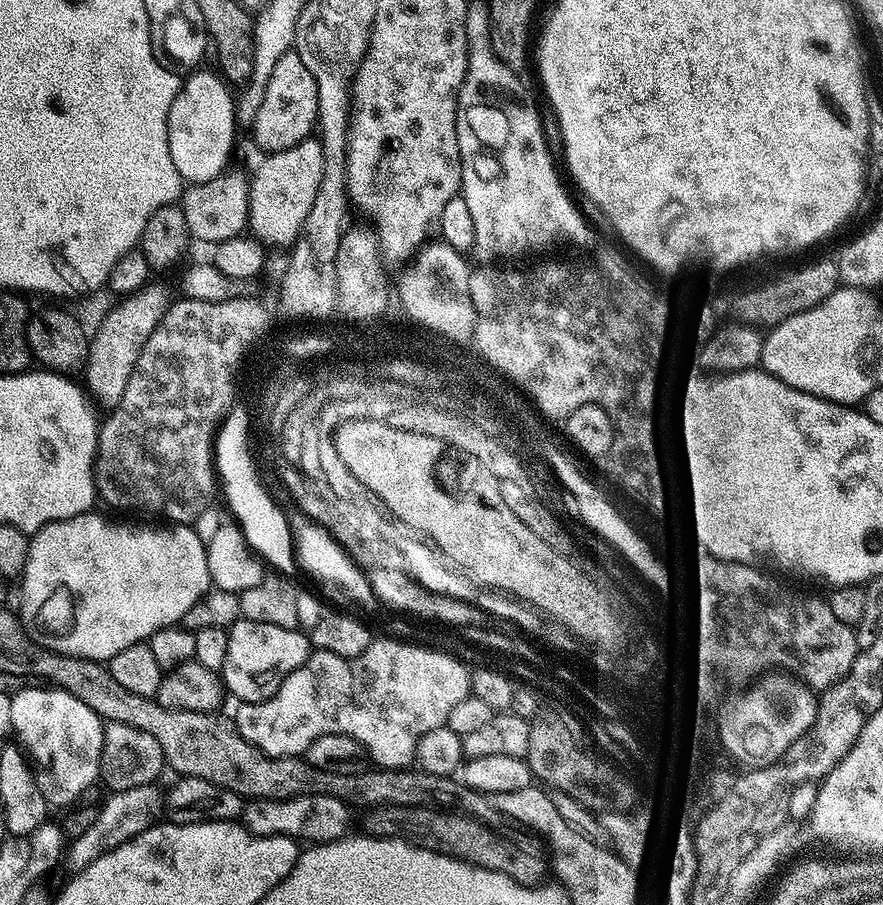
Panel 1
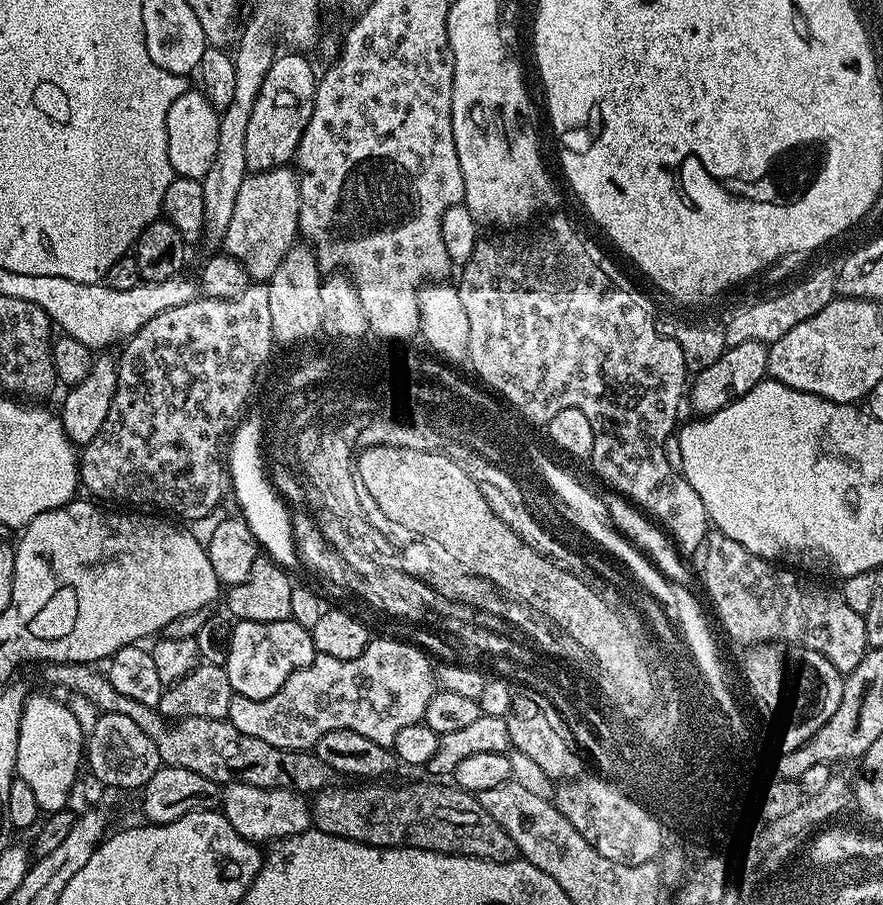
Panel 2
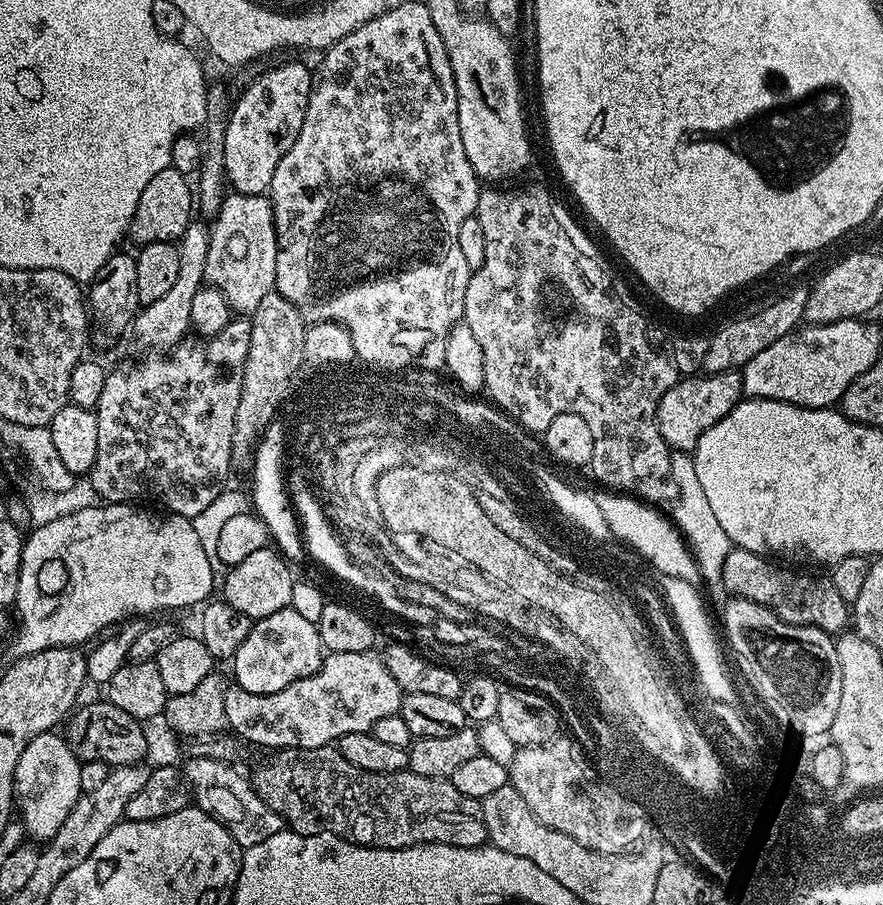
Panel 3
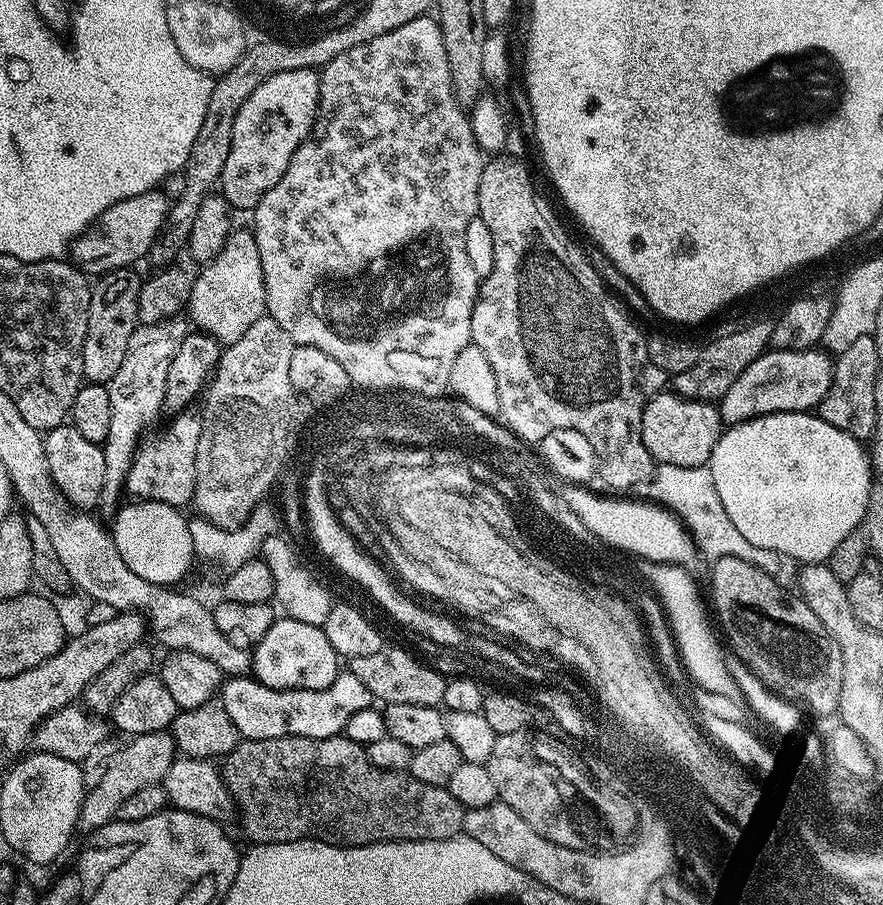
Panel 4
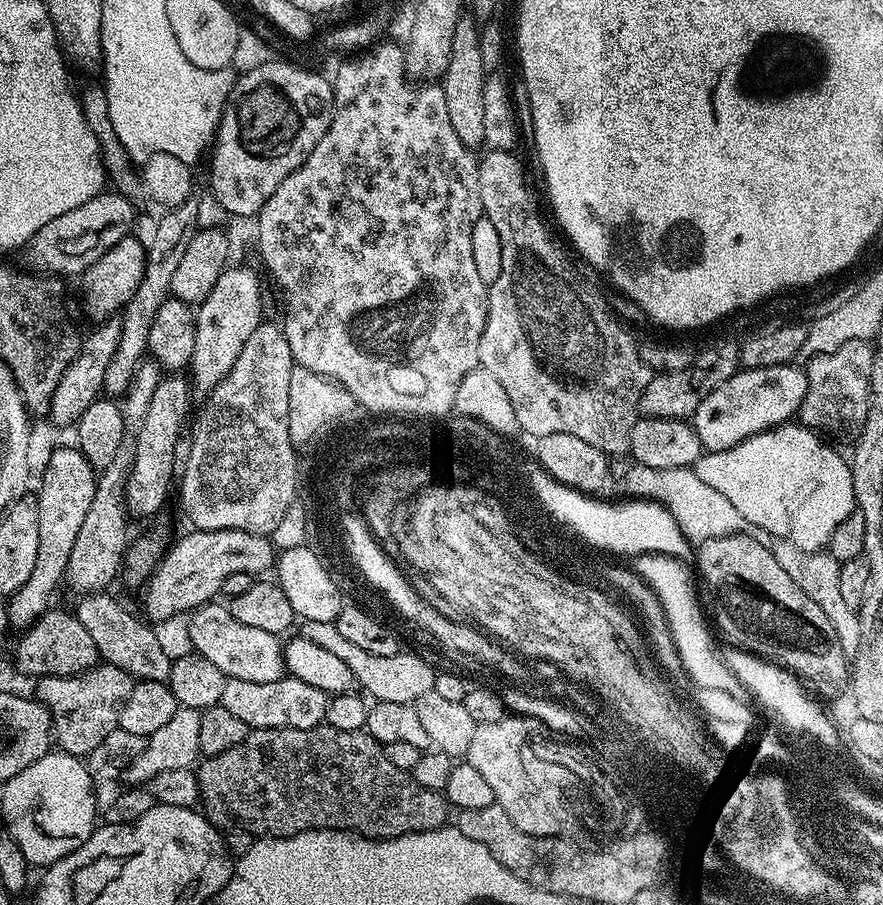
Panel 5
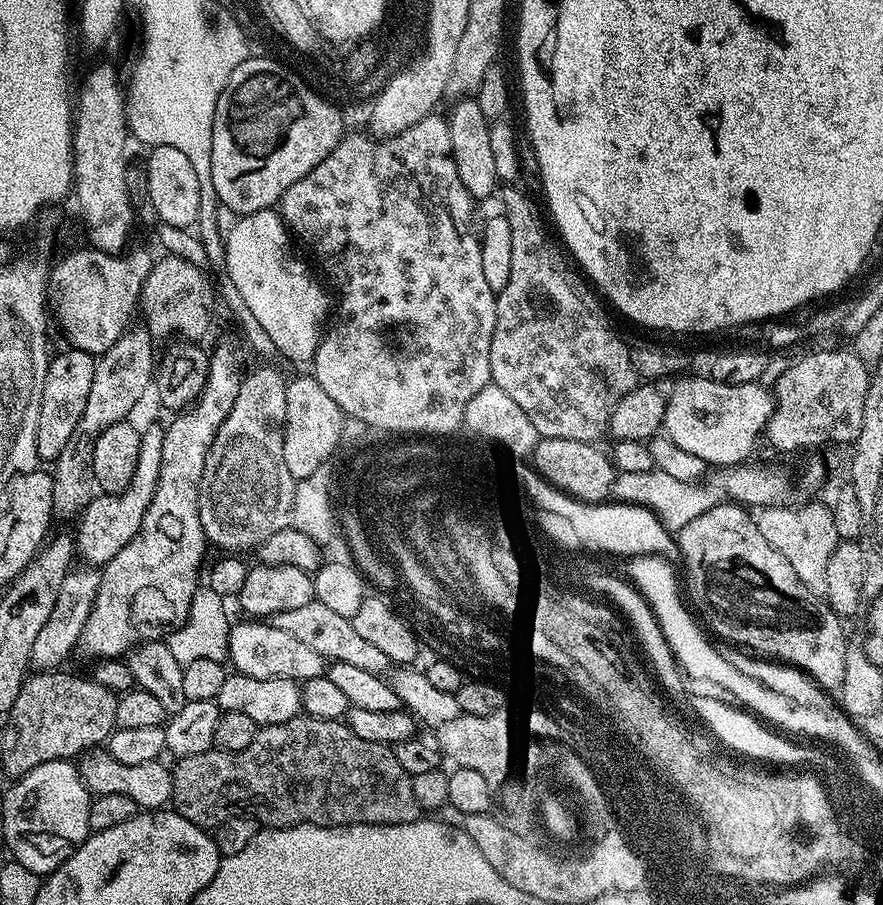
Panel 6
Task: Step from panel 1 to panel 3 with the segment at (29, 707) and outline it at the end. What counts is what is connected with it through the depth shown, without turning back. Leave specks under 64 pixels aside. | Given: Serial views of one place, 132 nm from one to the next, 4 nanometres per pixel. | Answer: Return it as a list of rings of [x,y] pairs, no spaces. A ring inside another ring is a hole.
[[[59,731],[43,732],[22,750],[18,758],[18,766],[14,770],[14,804],[18,809],[19,823],[33,841],[47,842],[58,834],[62,822],[66,822],[66,814],[74,810],[80,797],[80,765],[81,761],[70,750],[67,740]]]

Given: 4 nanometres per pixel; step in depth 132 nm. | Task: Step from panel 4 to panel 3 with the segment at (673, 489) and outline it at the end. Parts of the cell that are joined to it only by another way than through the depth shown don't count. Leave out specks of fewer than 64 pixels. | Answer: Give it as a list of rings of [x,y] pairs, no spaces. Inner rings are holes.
[[[673,451],[671,460],[671,476],[678,486],[679,494],[673,503],[673,523],[679,528],[684,537],[692,557],[700,571],[700,579],[706,585],[719,585],[722,581],[722,566],[726,562],[726,556],[733,550],[731,538],[726,530],[718,523],[717,515],[710,507],[709,499],[703,493],[701,478],[698,476],[695,459],[687,452]]]

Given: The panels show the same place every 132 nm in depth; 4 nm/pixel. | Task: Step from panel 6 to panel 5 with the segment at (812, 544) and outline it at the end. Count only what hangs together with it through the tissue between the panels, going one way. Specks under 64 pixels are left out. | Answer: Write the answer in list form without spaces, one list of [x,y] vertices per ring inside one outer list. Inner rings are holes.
[[[775,539],[770,547],[774,558],[778,561],[778,566],[781,566],[782,570],[790,575],[795,584],[812,601],[818,603],[822,612],[826,614],[826,618],[829,619],[839,638],[839,645],[842,646],[845,656],[849,658],[855,657],[858,645],[861,642],[861,620],[857,609],[843,599],[840,578],[841,563],[827,551],[804,551],[800,547],[794,546],[789,540]]]

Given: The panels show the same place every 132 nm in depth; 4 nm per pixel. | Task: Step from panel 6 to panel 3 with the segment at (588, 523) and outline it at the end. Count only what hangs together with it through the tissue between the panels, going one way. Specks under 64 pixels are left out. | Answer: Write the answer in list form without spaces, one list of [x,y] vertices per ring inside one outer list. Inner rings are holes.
[[[600,490],[600,493],[596,492],[594,497],[599,509],[602,510],[607,531],[624,536],[625,539],[636,544],[641,559],[647,561],[659,575],[678,578],[695,586],[701,583],[700,571],[696,560],[692,557],[692,551],[689,550],[679,528],[667,515],[664,517],[660,513],[663,511],[631,495],[617,494],[612,490]]]

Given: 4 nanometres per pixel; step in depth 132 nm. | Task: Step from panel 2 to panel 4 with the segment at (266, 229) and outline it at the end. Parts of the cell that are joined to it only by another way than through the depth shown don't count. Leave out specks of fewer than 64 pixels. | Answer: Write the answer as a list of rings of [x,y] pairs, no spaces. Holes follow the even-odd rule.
[[[237,227],[226,238],[222,250],[212,260],[203,265],[200,273],[195,273],[192,282],[192,293],[186,305],[187,315],[191,323],[206,336],[213,336],[222,346],[238,342],[260,316],[265,315],[266,290],[264,289],[264,275],[262,274],[262,258],[258,258],[258,242],[255,231]]]

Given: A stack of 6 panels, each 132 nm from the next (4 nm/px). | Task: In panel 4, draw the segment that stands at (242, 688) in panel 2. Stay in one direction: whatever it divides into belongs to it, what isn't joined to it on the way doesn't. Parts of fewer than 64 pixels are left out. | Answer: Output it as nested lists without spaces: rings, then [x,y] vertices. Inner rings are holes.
[[[289,616],[273,619],[270,630],[262,634],[250,655],[251,675],[274,690],[326,690],[342,671],[342,658],[334,650],[334,646],[330,646],[330,638],[326,638],[323,627],[310,622],[298,622]]]

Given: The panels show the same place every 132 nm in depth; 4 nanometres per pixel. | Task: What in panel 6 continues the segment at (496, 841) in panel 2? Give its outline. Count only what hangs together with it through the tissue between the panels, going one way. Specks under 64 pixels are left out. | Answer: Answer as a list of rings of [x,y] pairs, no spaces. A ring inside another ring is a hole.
[[[301,714],[290,718],[290,722],[278,722],[277,724],[266,724],[257,727],[254,742],[250,742],[250,746],[246,746],[246,750],[238,750],[237,752],[209,750],[202,754],[181,756],[175,763],[171,765],[171,807],[178,814],[182,814],[182,818],[194,822],[194,826],[205,830],[213,830],[212,828],[226,823],[227,820],[234,819],[235,816],[253,816],[254,819],[261,820],[261,825],[264,828],[293,828],[299,824],[313,824],[323,828],[342,828],[345,824],[409,824],[421,819],[422,816],[418,798],[414,798],[412,777],[408,775],[406,770],[402,770],[395,751],[387,744],[366,742],[366,738],[358,738],[358,734],[354,734],[354,730],[350,730],[347,723],[340,720],[323,720],[322,718]]]

